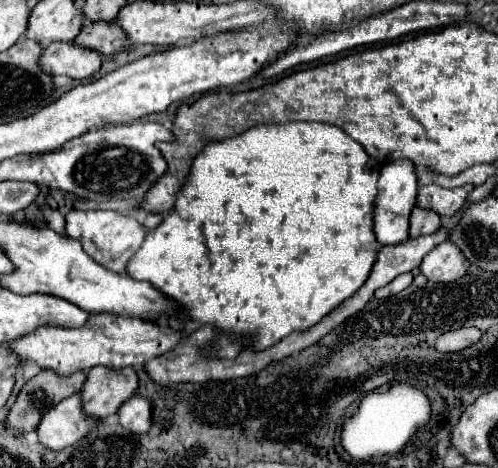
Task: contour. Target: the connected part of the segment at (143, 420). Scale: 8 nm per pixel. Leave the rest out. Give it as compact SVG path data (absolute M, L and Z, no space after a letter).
M140 395L130 397L120 405L118 419L132 433L146 433L150 429L150 401Z

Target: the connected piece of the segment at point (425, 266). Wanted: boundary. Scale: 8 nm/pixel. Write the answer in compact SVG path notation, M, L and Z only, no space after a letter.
M444 241L436 245L420 263L420 273L428 281L436 283L452 283L466 273L464 257L456 245Z

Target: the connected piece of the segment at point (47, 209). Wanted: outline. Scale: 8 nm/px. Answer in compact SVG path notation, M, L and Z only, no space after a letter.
M40 205L40 211L42 211L42 215L46 219L46 225L50 229L54 229L56 233L64 233L64 215L60 211L52 209L50 205Z

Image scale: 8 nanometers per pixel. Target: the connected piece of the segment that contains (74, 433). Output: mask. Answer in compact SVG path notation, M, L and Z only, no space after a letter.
M76 393L44 413L36 427L36 435L44 447L60 451L80 441L80 437L88 435L96 425L96 419L84 417L80 411L80 395Z

